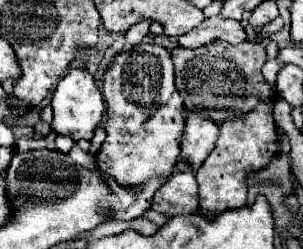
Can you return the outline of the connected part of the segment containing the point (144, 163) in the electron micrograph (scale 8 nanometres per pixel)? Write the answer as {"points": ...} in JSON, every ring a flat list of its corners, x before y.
{"points":[[142,43,114,57,114,65,104,73,102,93,106,101,106,139,96,155,98,169,112,177,120,187,132,189,148,179,168,179,174,173,174,163,180,159,180,139,184,131,184,103,174,85,174,65,170,53,160,45]]}

